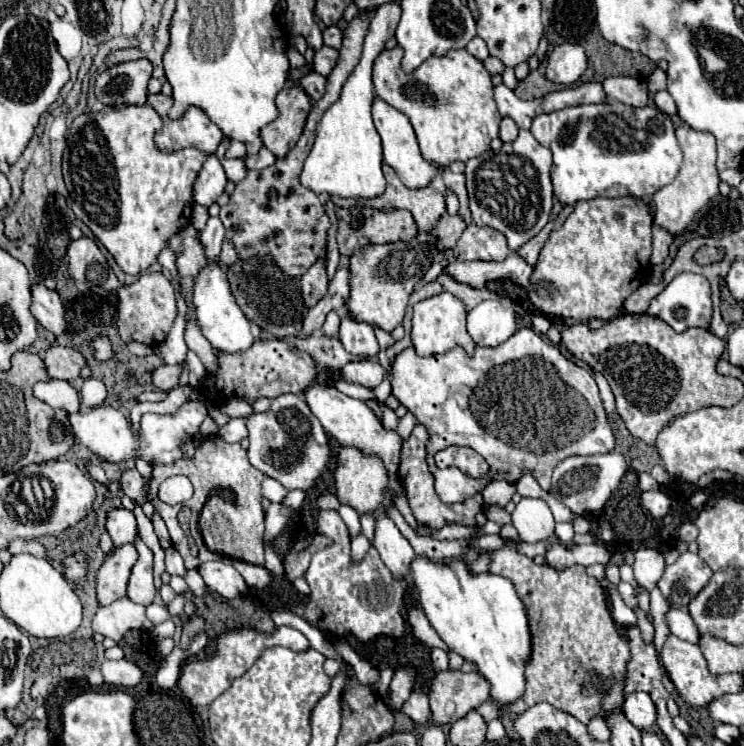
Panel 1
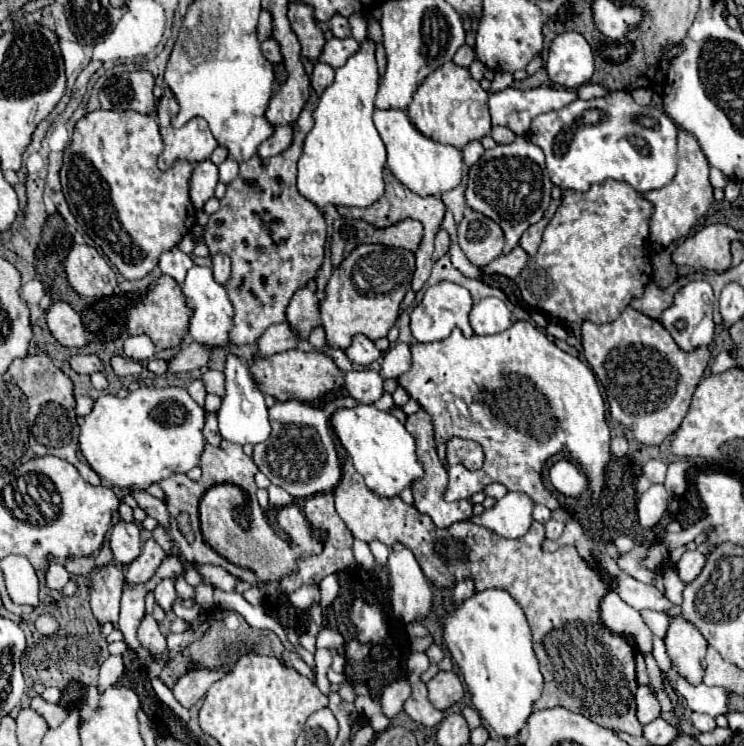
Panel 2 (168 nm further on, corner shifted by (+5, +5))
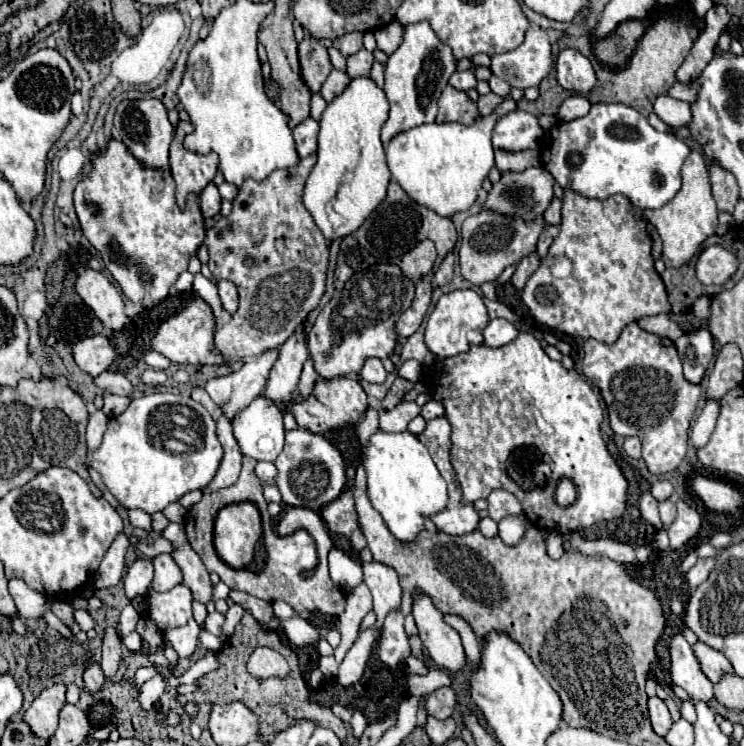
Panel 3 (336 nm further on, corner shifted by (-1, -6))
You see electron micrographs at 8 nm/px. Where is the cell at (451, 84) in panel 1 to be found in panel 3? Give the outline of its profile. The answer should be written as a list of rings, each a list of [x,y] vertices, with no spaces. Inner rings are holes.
[[[446,86],[438,100],[438,116],[436,122],[460,122],[464,126],[472,126],[480,120],[480,112],[474,100],[468,98],[464,90],[456,90],[454,86]]]

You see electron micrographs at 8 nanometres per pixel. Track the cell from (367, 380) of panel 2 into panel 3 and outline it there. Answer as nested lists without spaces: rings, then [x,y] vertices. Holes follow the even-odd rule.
[[[368,406],[362,420],[356,424],[356,432],[358,432],[358,438],[362,444],[364,444],[364,440],[368,440],[368,436],[372,436],[372,432],[376,432],[378,418],[380,418],[380,412],[376,408]]]

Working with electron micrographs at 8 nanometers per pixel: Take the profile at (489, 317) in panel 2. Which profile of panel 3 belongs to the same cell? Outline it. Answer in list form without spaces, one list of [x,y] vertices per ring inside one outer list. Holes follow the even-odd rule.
[[[492,318],[484,328],[484,344],[490,348],[500,348],[512,342],[516,336],[518,336],[518,330],[512,326],[512,322],[504,318]]]

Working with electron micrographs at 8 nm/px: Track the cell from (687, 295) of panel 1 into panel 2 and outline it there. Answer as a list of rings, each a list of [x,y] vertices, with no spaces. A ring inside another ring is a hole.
[[[690,281],[686,287],[682,287],[676,293],[672,307],[668,307],[662,313],[660,323],[670,331],[676,345],[684,353],[690,353],[690,351],[694,351],[698,347],[706,347],[708,343],[712,343],[712,337],[714,337],[712,301],[714,301],[714,293],[712,293],[712,287],[706,281]]]

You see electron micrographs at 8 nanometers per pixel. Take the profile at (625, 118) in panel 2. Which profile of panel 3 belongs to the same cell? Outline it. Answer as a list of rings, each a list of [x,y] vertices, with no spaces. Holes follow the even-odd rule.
[[[618,102],[618,104],[594,104],[586,116],[570,120],[570,122],[558,122],[550,130],[546,130],[546,134],[544,134],[544,148],[542,148],[542,164],[544,164],[544,168],[548,168],[548,172],[554,176],[554,180],[562,188],[570,188],[570,190],[574,190],[574,192],[578,192],[578,194],[582,194],[586,198],[608,198],[612,194],[624,194],[626,198],[630,198],[630,202],[636,208],[646,210],[646,208],[662,208],[664,204],[668,204],[676,196],[676,192],[680,188],[680,166],[682,166],[682,162],[684,162],[684,158],[688,154],[690,154],[690,148],[680,138],[676,138],[670,132],[658,132],[658,130],[654,130],[650,126],[650,122],[648,122],[646,116],[642,116],[638,110],[634,110],[634,108]]]

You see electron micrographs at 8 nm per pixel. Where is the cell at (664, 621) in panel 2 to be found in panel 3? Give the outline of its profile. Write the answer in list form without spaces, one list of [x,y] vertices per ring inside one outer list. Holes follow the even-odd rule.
[[[678,632],[670,642],[670,676],[672,682],[684,688],[692,702],[710,702],[712,700],[712,682],[700,672],[700,664],[696,664],[696,656],[684,636]]]

